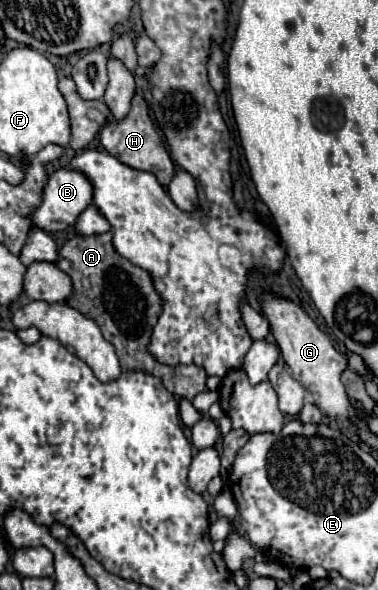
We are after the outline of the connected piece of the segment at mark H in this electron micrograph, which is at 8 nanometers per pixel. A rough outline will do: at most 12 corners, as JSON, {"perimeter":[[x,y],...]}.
{"perimeter":[[135,93],[125,119],[111,119],[101,145],[167,187],[173,161],[149,107]]}

